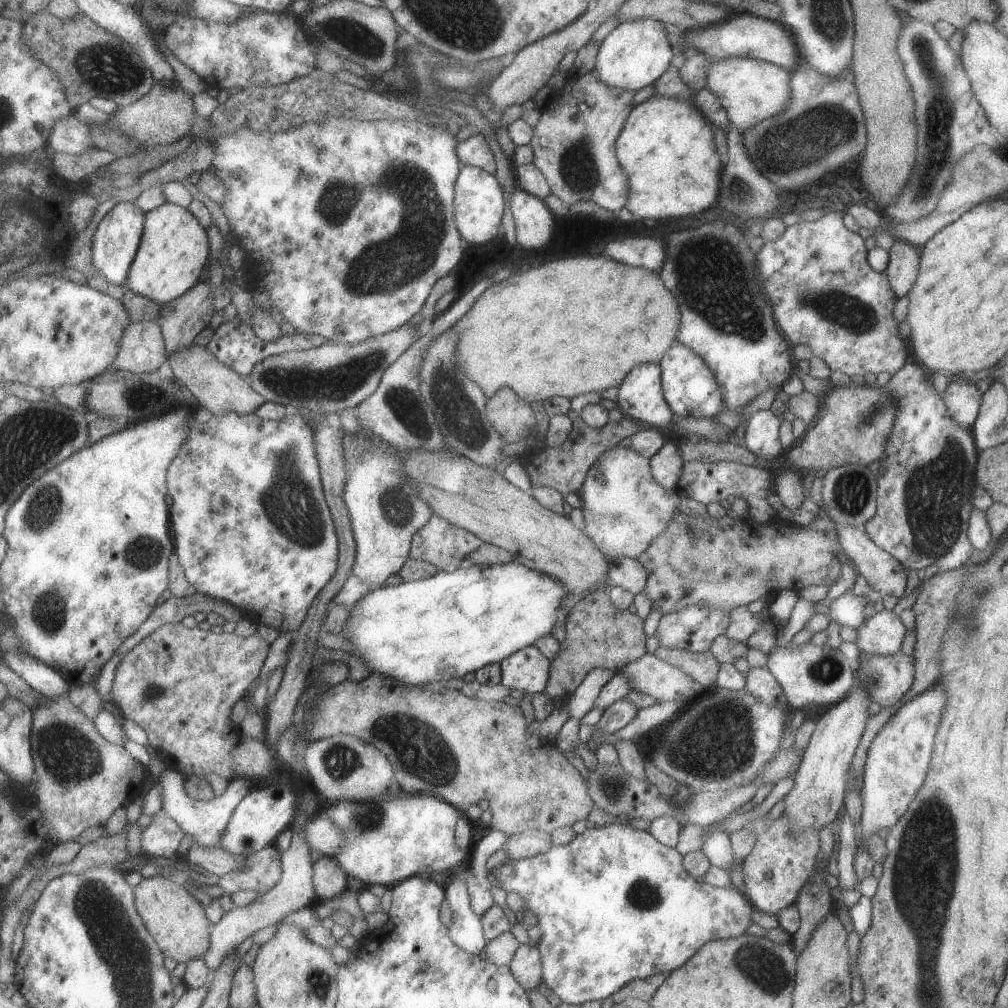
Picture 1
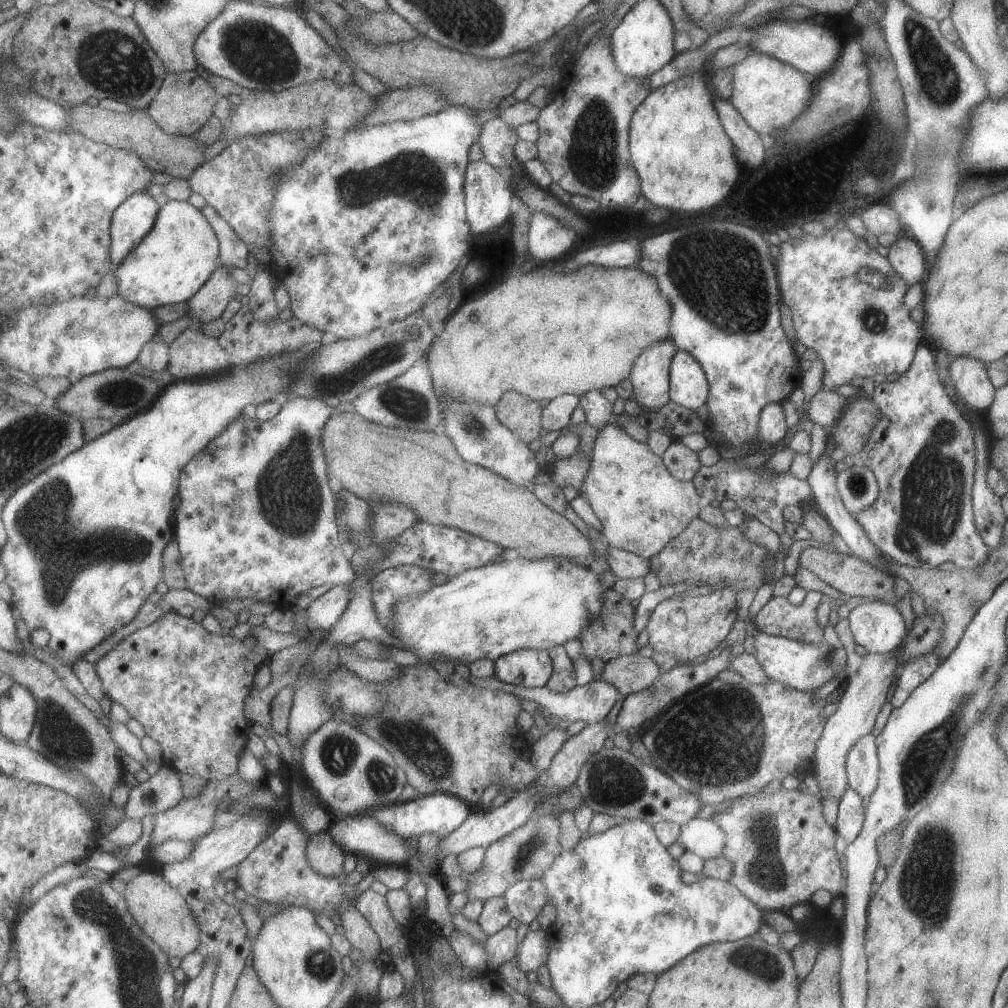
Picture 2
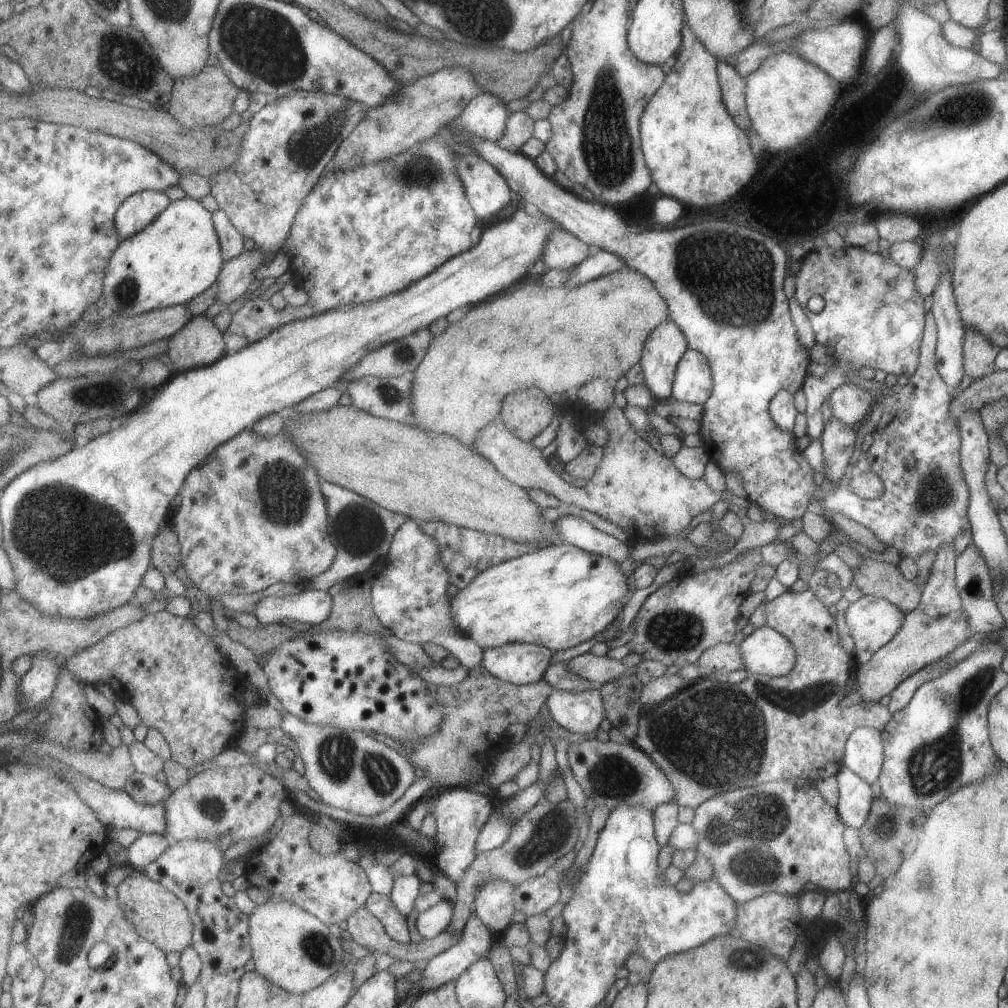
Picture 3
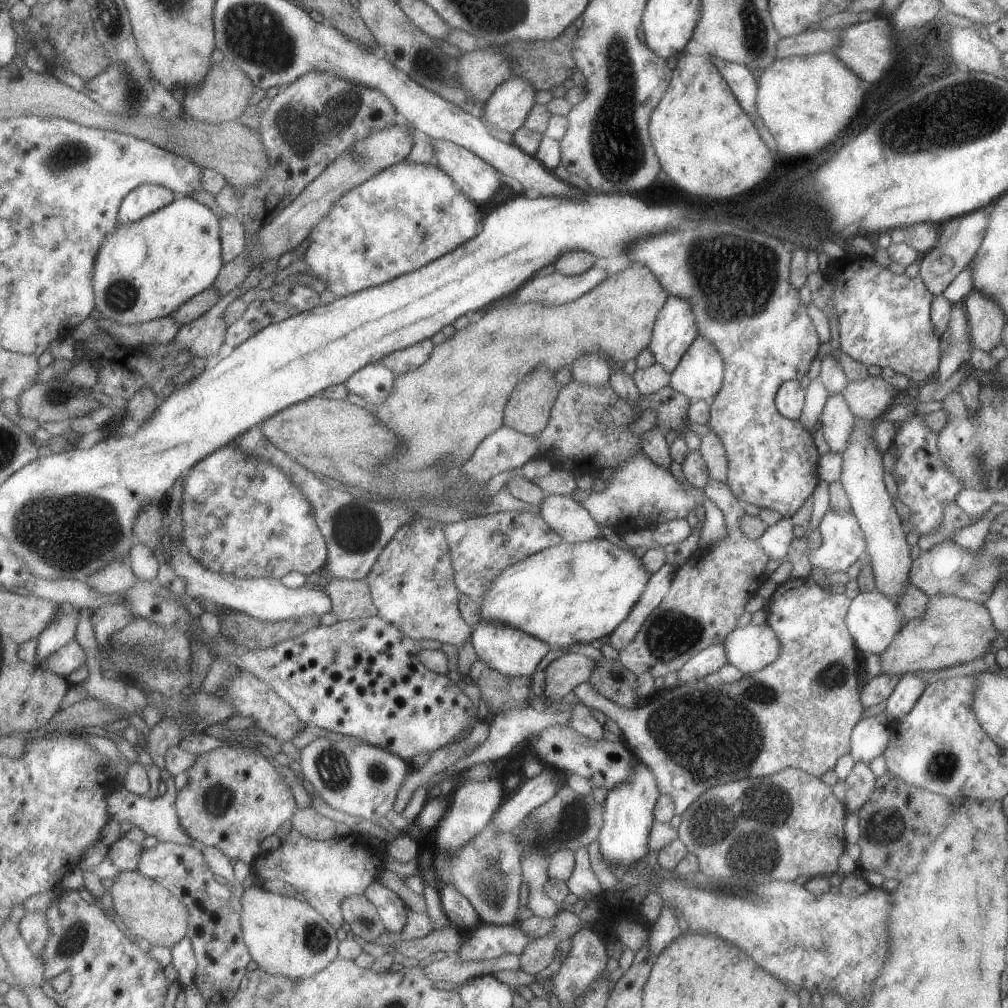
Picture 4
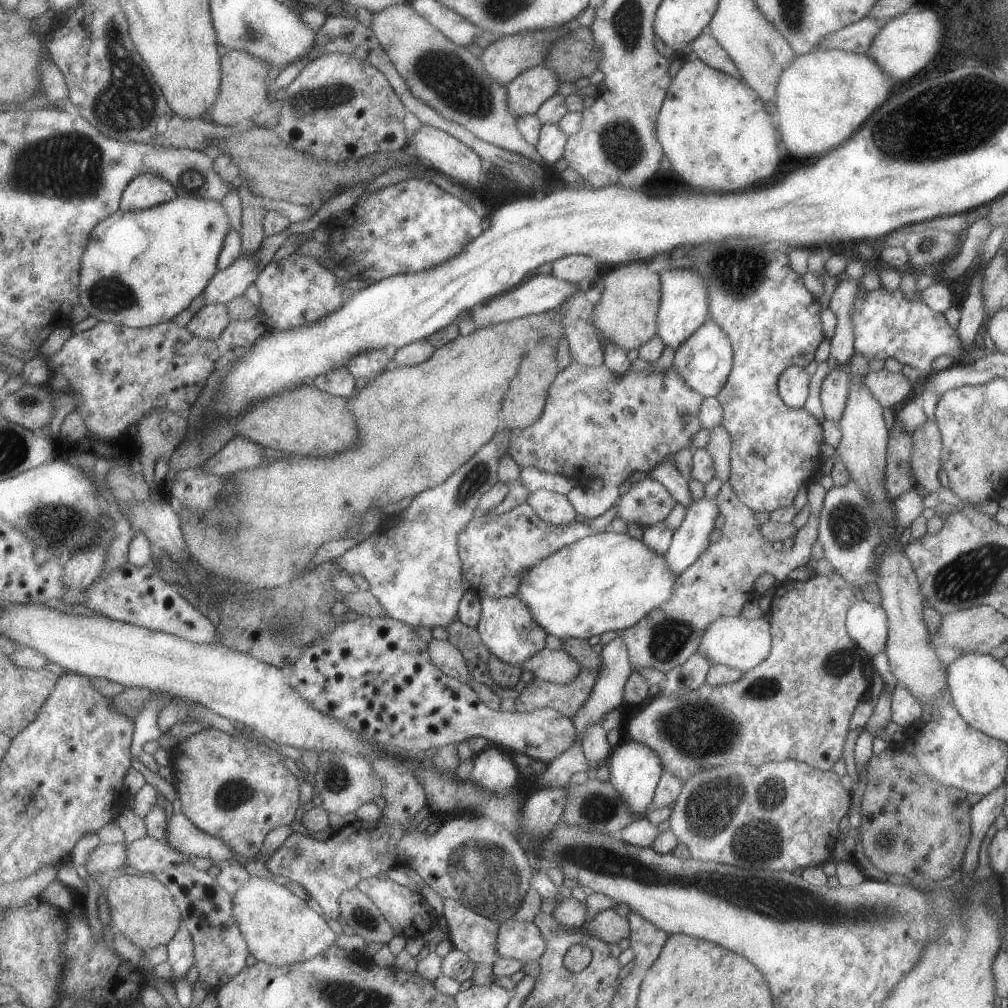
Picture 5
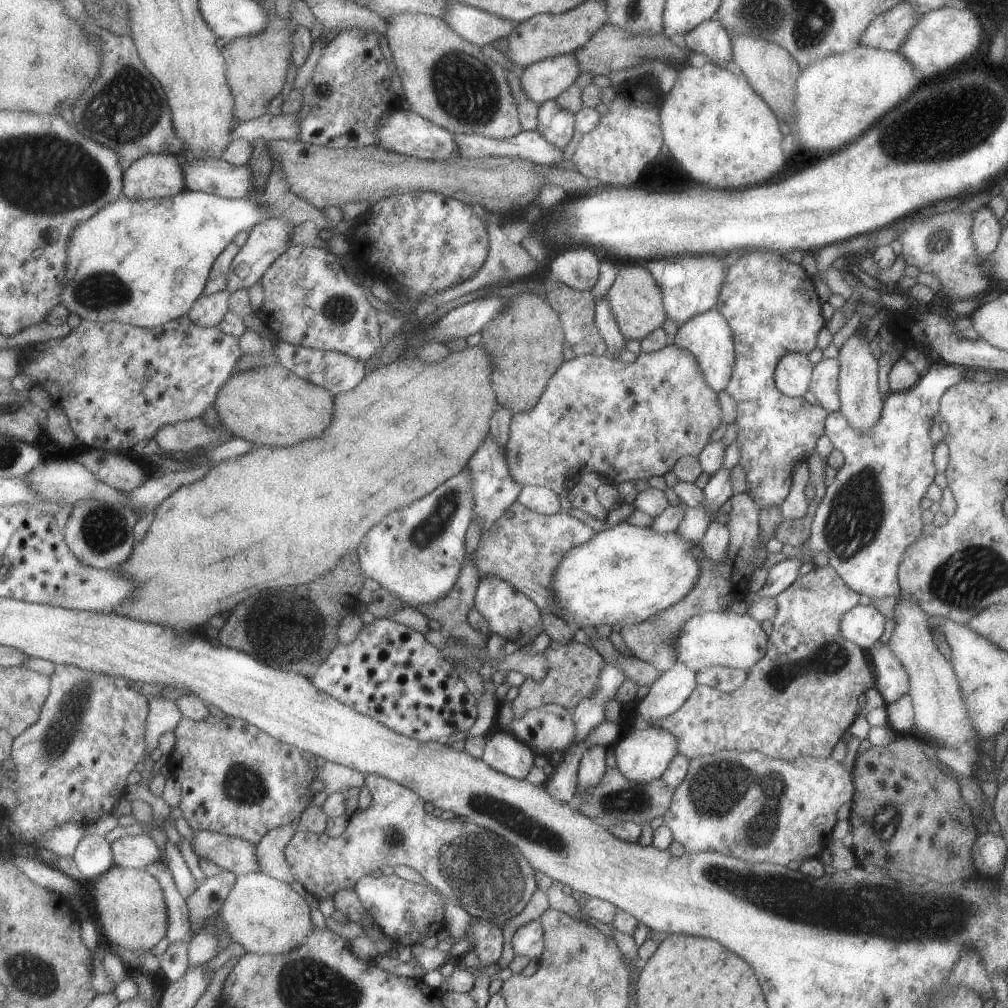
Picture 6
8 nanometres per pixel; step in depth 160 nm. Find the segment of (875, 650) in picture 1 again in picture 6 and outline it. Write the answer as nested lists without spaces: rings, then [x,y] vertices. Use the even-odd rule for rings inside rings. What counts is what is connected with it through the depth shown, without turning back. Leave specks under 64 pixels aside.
[[[857,603],[843,613],[839,621],[839,630],[844,639],[869,650],[871,644],[877,642],[881,636],[886,621],[886,618],[870,604]]]

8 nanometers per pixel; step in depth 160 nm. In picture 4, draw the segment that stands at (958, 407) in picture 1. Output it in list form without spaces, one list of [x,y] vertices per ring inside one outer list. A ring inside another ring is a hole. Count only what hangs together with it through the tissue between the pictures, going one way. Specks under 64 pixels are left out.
[[[971,289],[971,292],[966,296],[964,309],[972,348],[979,349],[980,352],[985,351],[989,353],[994,347],[1000,344],[1000,333],[1006,321],[1004,312],[1000,309],[999,305],[996,305],[995,301],[992,301],[989,297],[985,297],[983,293],[975,289]]]

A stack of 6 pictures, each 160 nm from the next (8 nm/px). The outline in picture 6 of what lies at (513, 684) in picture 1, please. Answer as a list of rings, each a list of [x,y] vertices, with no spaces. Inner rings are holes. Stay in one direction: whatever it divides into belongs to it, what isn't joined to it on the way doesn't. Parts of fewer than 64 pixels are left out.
[[[483,577],[476,592],[476,609],[487,618],[490,634],[518,642],[520,649],[533,640],[542,630],[541,609],[522,592],[515,590],[511,583],[499,577]]]

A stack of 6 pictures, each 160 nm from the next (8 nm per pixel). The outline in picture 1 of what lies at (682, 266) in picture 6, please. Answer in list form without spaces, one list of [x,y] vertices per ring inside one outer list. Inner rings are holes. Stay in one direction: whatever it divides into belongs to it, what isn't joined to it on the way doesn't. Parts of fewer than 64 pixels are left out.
[[[657,363],[639,364],[627,372],[617,392],[616,406],[642,426],[671,430],[673,414],[663,399]]]

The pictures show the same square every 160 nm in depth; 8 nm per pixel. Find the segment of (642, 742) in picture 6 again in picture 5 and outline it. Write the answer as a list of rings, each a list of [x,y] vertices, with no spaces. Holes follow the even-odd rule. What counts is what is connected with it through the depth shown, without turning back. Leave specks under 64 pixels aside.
[[[630,739],[627,742],[617,743],[610,750],[607,763],[610,770],[609,780],[616,793],[624,800],[624,805],[627,805],[633,814],[637,813],[643,818],[652,802],[661,773],[664,771],[661,768],[660,758],[642,742]]]

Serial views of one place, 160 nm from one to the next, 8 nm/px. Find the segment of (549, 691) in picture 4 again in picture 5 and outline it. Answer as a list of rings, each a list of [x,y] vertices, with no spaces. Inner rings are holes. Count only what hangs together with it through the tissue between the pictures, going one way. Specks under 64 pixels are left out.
[[[562,648],[558,650],[541,649],[525,660],[519,668],[531,672],[533,676],[550,683],[565,684],[576,677],[578,662]]]

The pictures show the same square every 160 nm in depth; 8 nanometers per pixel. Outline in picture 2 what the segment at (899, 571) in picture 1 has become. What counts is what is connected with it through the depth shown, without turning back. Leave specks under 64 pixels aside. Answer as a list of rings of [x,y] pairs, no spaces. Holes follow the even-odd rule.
[[[830,445],[826,446],[825,452],[821,453],[821,456],[812,462],[812,469],[810,470],[810,473],[806,479],[814,496],[815,508],[827,519],[827,522],[831,525],[834,533],[840,536],[841,540],[843,540],[850,550],[851,555],[855,556],[855,558],[869,561],[873,566],[884,570],[886,573],[889,573],[888,569],[886,568],[886,563],[884,562],[885,556],[883,556],[876,546],[867,538],[867,535],[865,532],[863,532],[861,526],[857,524],[857,521],[843,506],[838,488],[836,487],[836,462],[833,462],[833,460],[829,458],[829,453],[832,450],[833,448]]]

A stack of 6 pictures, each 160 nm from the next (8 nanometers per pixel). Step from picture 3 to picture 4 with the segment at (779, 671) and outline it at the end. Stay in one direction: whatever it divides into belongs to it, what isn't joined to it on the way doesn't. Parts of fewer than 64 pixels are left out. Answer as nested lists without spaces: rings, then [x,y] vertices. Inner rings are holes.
[[[765,622],[761,625],[751,623],[736,627],[726,634],[721,646],[727,663],[751,674],[767,666],[779,652],[779,641],[771,627]]]

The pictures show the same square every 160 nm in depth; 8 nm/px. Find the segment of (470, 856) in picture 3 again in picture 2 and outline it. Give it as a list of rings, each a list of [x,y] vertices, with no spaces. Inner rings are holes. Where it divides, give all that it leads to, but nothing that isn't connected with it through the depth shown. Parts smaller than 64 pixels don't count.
[[[437,793],[420,795],[414,800],[379,807],[375,810],[373,816],[378,818],[388,829],[393,829],[402,837],[419,840],[423,833],[437,833],[440,838],[447,837],[473,814],[471,805],[462,798],[452,794]]]

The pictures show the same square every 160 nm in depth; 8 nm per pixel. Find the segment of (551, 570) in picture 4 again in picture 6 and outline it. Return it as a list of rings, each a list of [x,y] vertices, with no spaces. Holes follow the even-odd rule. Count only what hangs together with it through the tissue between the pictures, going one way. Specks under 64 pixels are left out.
[[[621,521],[613,525],[607,530],[602,530],[594,533],[593,536],[583,544],[576,547],[571,547],[561,558],[559,564],[556,566],[555,572],[552,575],[552,603],[556,606],[554,615],[563,619],[567,624],[575,628],[583,628],[593,625],[595,628],[601,624],[615,624],[623,625],[636,625],[641,621],[646,621],[654,614],[665,610],[668,606],[675,604],[679,599],[682,599],[694,586],[700,573],[699,560],[704,558],[703,551],[700,545],[690,543],[689,540],[678,535],[675,531],[660,533],[654,531],[651,527],[637,526]]]

